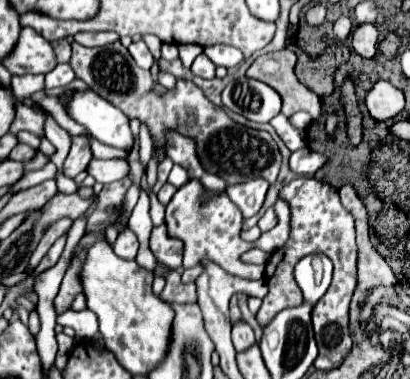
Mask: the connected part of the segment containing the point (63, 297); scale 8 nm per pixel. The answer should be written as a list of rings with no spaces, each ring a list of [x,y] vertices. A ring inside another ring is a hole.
[[[80,254],[80,256],[74,258],[74,262],[70,264],[70,268],[68,268],[64,280],[62,280],[60,292],[58,292],[56,300],[54,300],[54,306],[56,306],[56,312],[58,312],[58,314],[62,314],[64,310],[68,310],[70,302],[74,300],[74,296],[82,292],[80,276],[78,276],[78,270],[80,270],[80,262],[82,262],[82,258],[84,258],[84,254]]]

